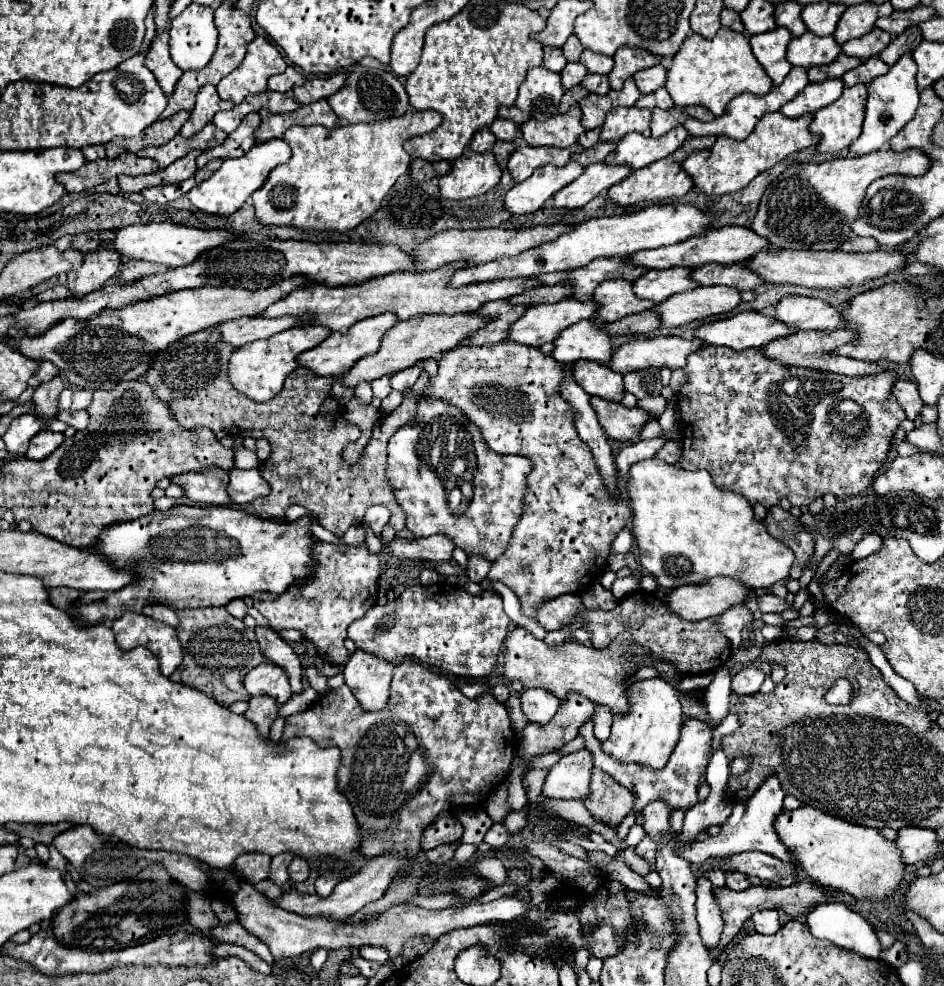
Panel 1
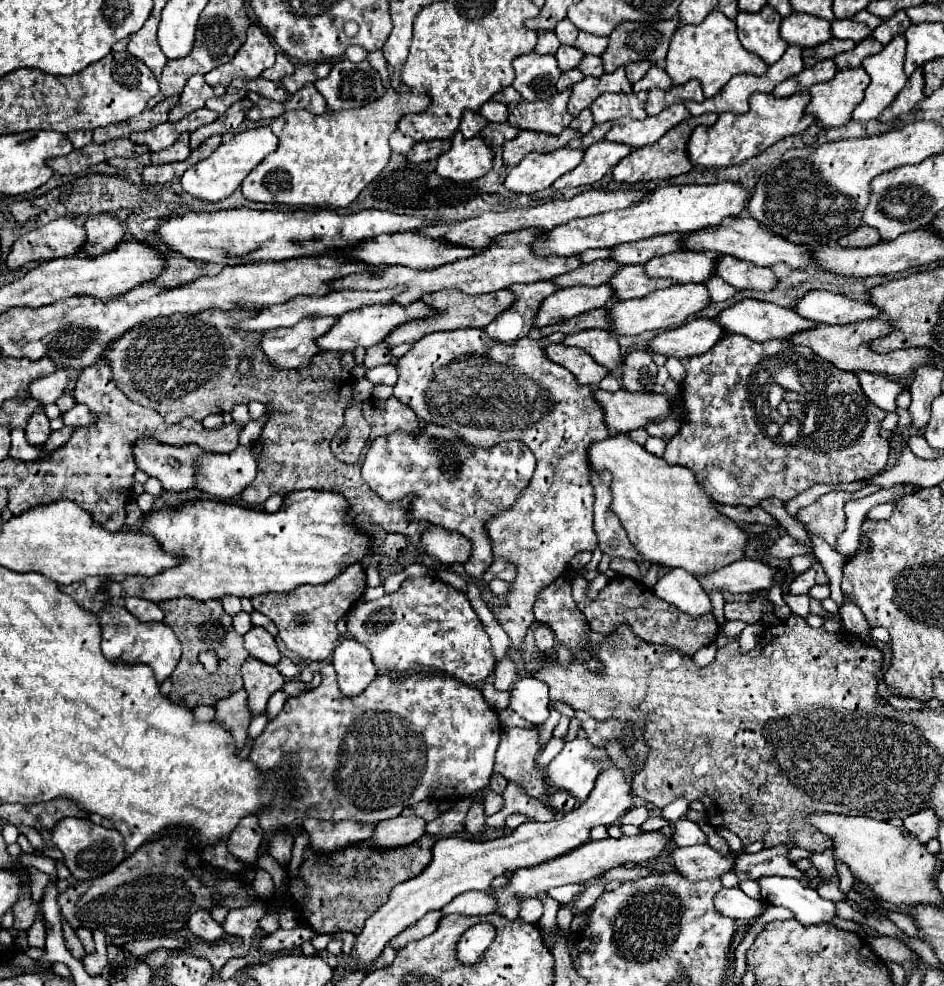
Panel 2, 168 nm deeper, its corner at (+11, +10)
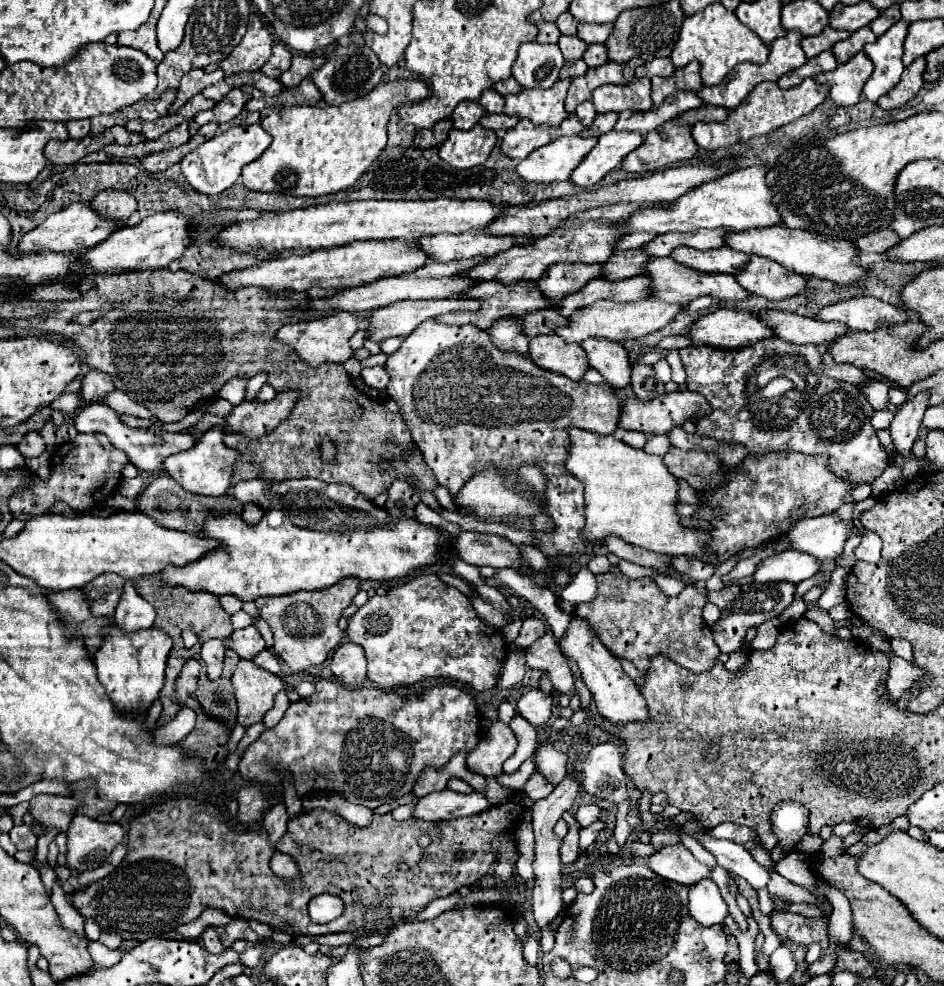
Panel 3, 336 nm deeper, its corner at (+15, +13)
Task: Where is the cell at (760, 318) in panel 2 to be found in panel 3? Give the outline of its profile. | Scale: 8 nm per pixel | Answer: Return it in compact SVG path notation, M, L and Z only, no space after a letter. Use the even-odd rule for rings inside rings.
M761 311L759 317L775 329L779 339L797 345L831 345L849 331L847 325L841 323L823 323L819 319L807 319L781 311Z

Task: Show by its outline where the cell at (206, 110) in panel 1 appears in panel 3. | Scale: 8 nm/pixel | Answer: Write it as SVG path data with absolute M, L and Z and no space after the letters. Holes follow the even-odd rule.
M191 69L187 75L183 75L181 85L177 89L177 97L171 103L171 107L169 107L169 113L177 113L177 109L185 101L189 101L193 95L201 93L207 85L213 85L213 83L217 83L221 79L223 79L223 71L221 69L215 69L213 73L205 73L203 69Z

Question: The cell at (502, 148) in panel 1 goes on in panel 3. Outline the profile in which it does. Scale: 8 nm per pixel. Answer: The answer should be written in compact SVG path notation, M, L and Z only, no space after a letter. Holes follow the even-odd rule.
M485 113L479 123L485 129L493 129L497 133L505 133L507 129L511 129L513 125L517 125L517 121L519 121L517 117L507 117L505 113L501 113L501 115L489 115L489 113Z

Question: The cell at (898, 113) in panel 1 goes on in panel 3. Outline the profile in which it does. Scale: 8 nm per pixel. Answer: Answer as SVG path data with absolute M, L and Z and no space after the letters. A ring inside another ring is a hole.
M897 21L885 35L881 35L875 43L865 45L865 53L875 61L875 73L865 83L863 99L877 101L881 95L891 91L903 73L903 41L907 37L907 21Z

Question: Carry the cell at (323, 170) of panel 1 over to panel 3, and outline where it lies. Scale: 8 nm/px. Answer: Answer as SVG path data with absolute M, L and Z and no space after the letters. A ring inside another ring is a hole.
M399 79L379 83L365 97L341 103L339 107L283 107L261 119L261 127L271 133L273 143L253 163L243 169L243 185L263 193L285 193L299 197L319 197L351 187L363 171L377 159L387 143L387 123L393 107L417 103L429 95L421 79Z

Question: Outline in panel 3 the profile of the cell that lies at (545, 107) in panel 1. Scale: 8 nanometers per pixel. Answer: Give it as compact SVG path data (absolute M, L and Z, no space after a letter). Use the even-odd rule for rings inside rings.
M523 43L513 65L513 77L525 89L549 89L557 81L563 63L557 43Z

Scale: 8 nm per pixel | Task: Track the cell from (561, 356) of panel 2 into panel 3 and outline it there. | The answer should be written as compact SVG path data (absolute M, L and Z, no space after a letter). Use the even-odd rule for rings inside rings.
M539 335L529 339L529 357L541 369L565 375L573 381L583 379L589 363L579 343L567 343L559 335Z

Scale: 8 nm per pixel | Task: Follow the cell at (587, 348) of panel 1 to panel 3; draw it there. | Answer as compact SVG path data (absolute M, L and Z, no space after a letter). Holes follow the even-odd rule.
M585 339L581 347L589 357L589 367L597 369L613 389L625 389L631 383L633 365L629 363L629 355L621 347L621 343L605 339Z

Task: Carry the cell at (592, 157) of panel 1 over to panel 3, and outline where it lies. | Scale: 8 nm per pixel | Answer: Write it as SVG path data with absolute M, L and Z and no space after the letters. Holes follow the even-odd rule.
M601 113L601 115L597 115L597 119L593 121L593 125L585 131L585 135L589 135L589 137L599 137L599 135L603 135L603 133L609 133L609 131L615 127L617 119L619 119L617 113Z

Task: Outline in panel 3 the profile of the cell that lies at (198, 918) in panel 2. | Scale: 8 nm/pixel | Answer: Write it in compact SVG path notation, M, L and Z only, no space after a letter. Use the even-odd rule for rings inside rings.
M207 927L207 929L203 931L201 941L203 941L203 947L205 947L209 953L213 953L213 955L219 955L219 953L225 951L225 947L223 947L223 943L219 941L219 937L217 937L217 933L215 933L213 927Z

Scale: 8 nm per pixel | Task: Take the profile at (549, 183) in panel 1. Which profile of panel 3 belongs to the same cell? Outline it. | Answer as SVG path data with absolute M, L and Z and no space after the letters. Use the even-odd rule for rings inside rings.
M561 137L545 147L533 151L527 159L517 165L519 177L525 181L551 183L569 181L571 173L585 159L585 155L597 145L597 137Z

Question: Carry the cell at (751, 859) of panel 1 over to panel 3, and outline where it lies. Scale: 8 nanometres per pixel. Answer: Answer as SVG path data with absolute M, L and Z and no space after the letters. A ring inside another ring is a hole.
M669 845L659 849L649 857L649 869L669 881L683 883L687 887L711 875L709 867L699 863L683 845Z

